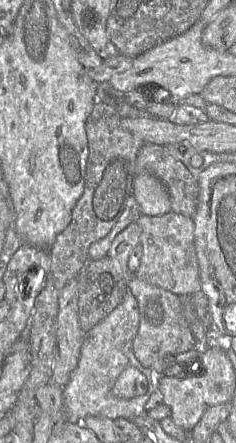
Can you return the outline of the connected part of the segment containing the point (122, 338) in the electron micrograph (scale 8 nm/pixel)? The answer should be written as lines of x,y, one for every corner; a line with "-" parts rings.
127,291
123,301
84,337
78,365
70,381
63,387
64,419
71,423
81,423
87,416
103,416
112,420
122,417
133,420
147,412
146,403
157,388
157,377
161,376
154,370
152,370
152,377
149,377
149,389
144,395
124,399
115,396
112,392
115,381
130,365
127,356
132,349
138,327
137,300

